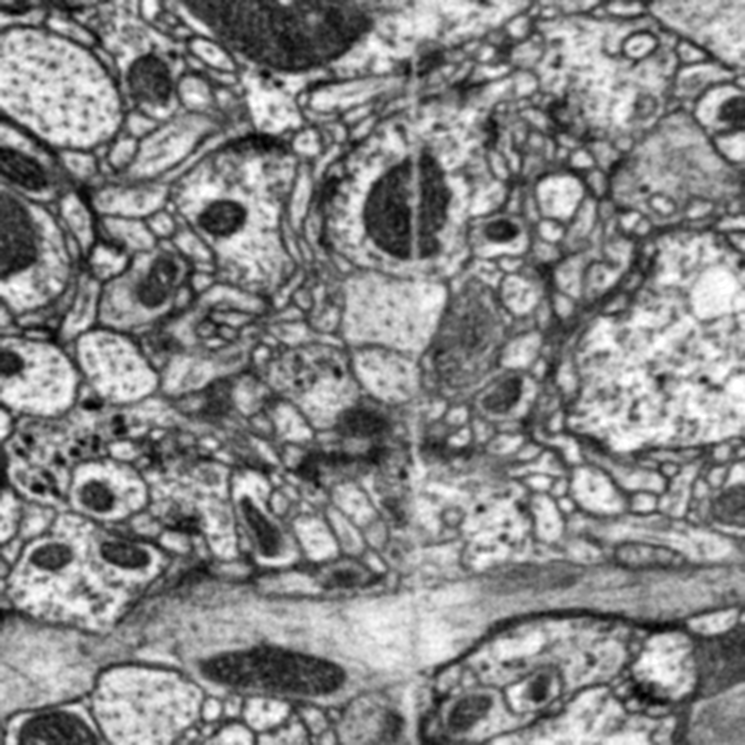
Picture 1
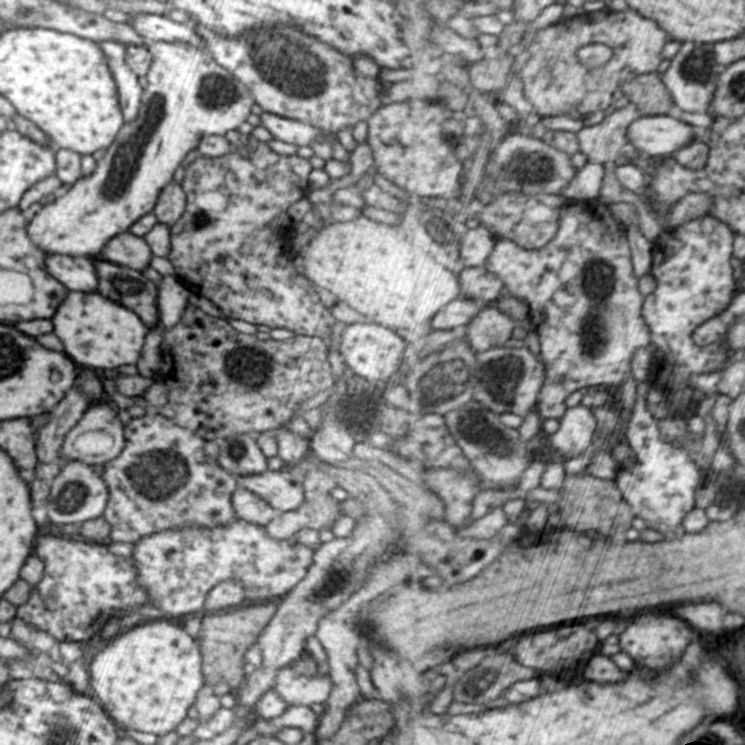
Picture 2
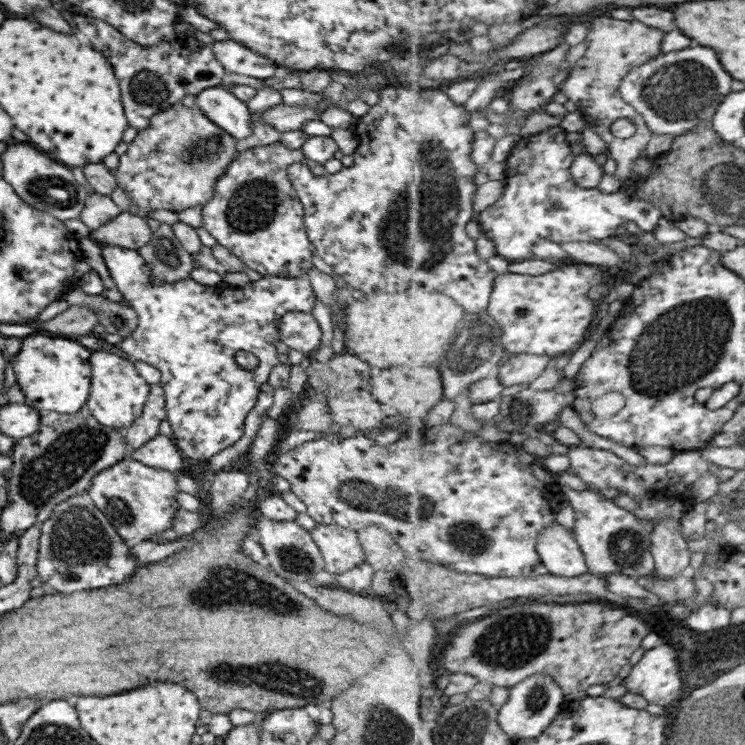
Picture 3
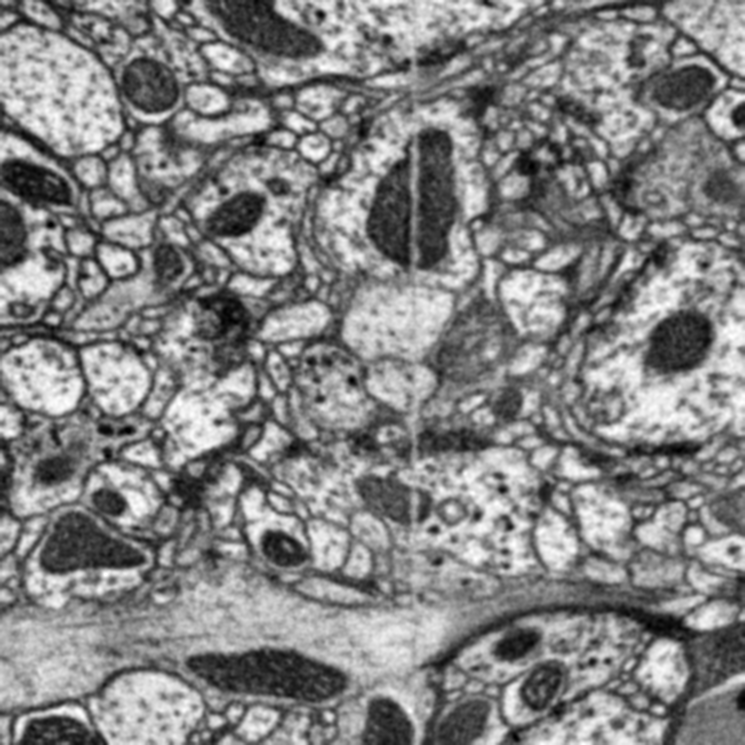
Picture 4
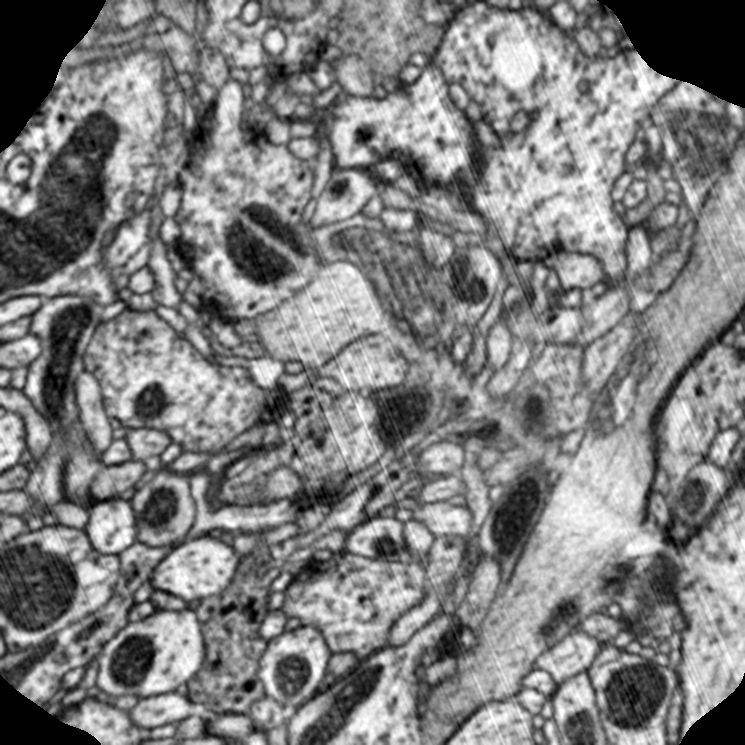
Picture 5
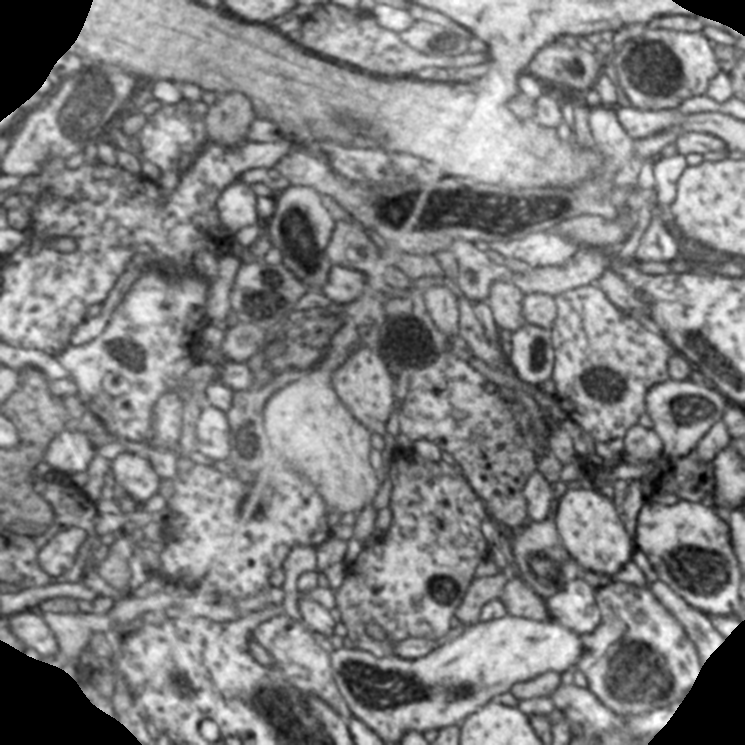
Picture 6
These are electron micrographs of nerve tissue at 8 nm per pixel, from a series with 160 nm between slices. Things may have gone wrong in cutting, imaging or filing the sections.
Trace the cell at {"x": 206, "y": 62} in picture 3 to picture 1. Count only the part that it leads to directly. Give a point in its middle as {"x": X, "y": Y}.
{"x": 149, "y": 63}

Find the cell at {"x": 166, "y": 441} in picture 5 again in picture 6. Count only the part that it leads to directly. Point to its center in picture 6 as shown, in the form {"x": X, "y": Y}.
{"x": 483, "y": 590}

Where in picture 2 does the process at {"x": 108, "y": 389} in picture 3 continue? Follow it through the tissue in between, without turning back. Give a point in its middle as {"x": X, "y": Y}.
{"x": 97, "y": 334}

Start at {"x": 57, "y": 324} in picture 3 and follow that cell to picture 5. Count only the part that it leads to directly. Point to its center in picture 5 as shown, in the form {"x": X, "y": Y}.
{"x": 164, "y": 511}

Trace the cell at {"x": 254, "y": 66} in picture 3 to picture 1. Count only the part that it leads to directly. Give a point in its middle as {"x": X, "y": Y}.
{"x": 211, "y": 54}

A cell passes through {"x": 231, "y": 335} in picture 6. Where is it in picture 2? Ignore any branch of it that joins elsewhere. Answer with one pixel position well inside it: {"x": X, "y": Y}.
{"x": 492, "y": 328}

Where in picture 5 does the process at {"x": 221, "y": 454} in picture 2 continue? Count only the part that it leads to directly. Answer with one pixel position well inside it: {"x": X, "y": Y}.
{"x": 381, "y": 538}

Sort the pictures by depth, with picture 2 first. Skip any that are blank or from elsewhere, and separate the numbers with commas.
2, 6, 5, 1, 4, 3

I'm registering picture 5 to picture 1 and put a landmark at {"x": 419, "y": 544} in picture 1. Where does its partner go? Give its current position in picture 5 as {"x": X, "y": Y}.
{"x": 536, "y": 441}

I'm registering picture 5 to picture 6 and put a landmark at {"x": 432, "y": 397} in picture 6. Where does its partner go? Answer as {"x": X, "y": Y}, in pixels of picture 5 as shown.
{"x": 339, "y": 427}

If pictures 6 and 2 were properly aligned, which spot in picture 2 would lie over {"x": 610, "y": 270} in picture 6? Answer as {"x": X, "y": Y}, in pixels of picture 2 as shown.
{"x": 216, "y": 578}

